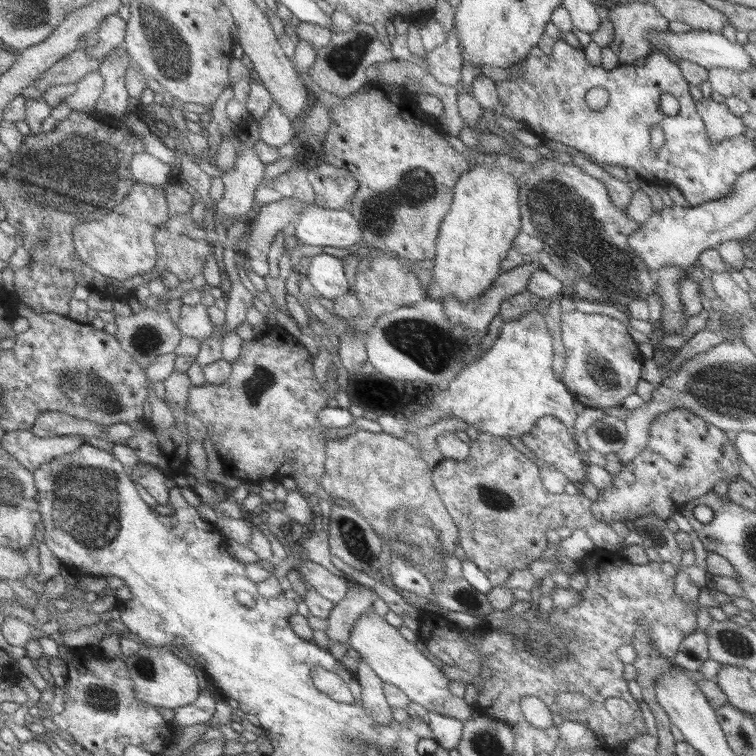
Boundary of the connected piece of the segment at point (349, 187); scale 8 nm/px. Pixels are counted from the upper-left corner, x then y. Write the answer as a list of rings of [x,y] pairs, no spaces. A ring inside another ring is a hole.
[[[329,163],[310,170],[309,180],[317,193],[315,204],[333,210],[347,208],[361,186],[350,170]]]

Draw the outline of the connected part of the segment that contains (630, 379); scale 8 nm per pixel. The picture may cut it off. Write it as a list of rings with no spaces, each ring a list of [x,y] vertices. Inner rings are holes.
[[[577,309],[561,313],[560,334],[566,353],[561,384],[585,407],[602,410],[620,407],[624,398],[635,392],[645,358],[626,327],[621,321],[600,313],[588,314]]]

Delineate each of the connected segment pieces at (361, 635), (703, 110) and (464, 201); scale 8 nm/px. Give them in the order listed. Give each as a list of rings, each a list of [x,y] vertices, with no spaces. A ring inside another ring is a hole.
[[[375,608],[360,618],[354,627],[350,644],[382,680],[398,686],[406,692],[406,697],[412,703],[421,705],[429,714],[434,712],[436,715],[448,716],[464,723],[476,711],[464,697],[457,698],[450,693],[450,680],[446,674],[438,666],[434,666],[420,649],[416,650],[415,644],[406,642],[398,627],[392,626],[385,616],[376,613]]]
[[[712,97],[696,102],[696,112],[704,122],[710,145],[722,143],[746,132],[747,127],[742,118],[734,116],[724,103]]]
[[[475,165],[472,170],[464,172],[453,189],[453,204],[449,214],[442,222],[440,238],[436,242],[436,257],[432,268],[433,284],[428,288],[430,299],[443,302],[449,296],[455,296],[461,302],[471,302],[481,296],[502,273],[500,263],[504,261],[512,243],[521,230],[521,213],[519,185],[516,178],[505,174],[501,168]]]

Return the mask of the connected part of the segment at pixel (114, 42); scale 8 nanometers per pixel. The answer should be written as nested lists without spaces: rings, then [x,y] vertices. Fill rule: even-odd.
[[[118,14],[108,16],[104,22],[102,22],[98,32],[101,35],[101,41],[98,46],[88,50],[88,54],[92,58],[105,58],[116,47],[127,46],[126,39],[128,39],[128,23]]]

